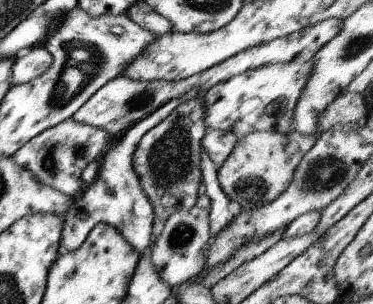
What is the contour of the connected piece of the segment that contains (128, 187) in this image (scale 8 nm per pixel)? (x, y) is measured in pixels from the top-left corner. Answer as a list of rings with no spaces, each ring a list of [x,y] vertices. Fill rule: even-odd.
[[[188,90],[186,94],[162,104],[160,108],[149,113],[146,118],[139,120],[113,140],[111,147],[99,161],[99,169],[94,182],[85,186],[65,210],[62,224],[62,243],[66,245],[66,248],[76,249],[77,245],[84,242],[86,235],[96,224],[104,223],[118,231],[122,240],[128,242],[128,246],[132,246],[132,252],[138,254],[138,258],[142,256],[142,252],[153,242],[151,238],[152,207],[132,170],[132,153],[147,130],[164,120],[172,108],[196,98],[199,93],[199,90]]]

